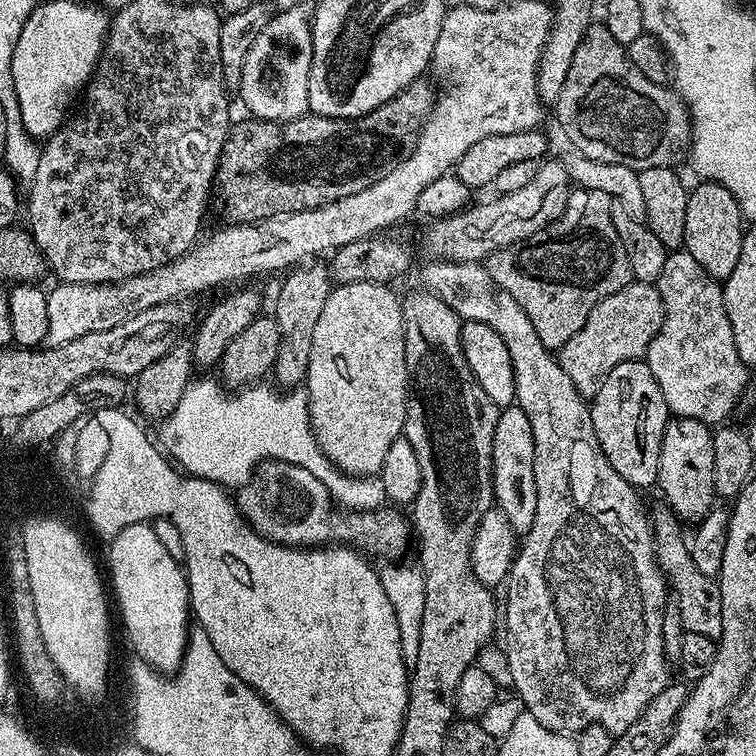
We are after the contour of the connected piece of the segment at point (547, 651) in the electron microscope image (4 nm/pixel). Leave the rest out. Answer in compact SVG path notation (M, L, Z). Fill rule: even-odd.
M453 260L428 262L428 265L420 272L420 280L424 283L421 285L427 291L435 292L442 298L442 302L446 302L446 306L453 308L460 316L461 321L482 322L493 328L502 338L502 342L506 342L506 350L510 350L510 358L514 366L515 403L530 418L530 430L534 434L534 486L538 490L538 510L534 510L534 522L523 537L516 559L512 562L512 570L508 573L506 581L508 601L505 604L503 601L502 604L502 632L504 628L504 640L508 643L508 676L512 679L513 686L516 687L513 688L515 695L519 696L526 711L534 718L538 718L538 722L542 722L542 726L546 726L546 730L579 734L586 726L601 724L603 728L613 734L624 732L630 726L634 726L634 722L638 722L642 710L646 710L648 703L654 698L658 698L658 694L662 694L662 690L670 682L670 676L668 676L670 662L666 658L662 646L666 581L663 572L660 571L660 565L656 563L656 548L652 545L652 522L646 508L644 512L643 506L640 505L641 493L633 488L630 482L626 482L626 478L622 478L622 474L618 474L618 470L614 470L614 466L610 466L610 462L594 434L594 422L589 401L574 386L570 374L566 374L566 370L562 370L559 359L544 345L542 338L538 338L538 334L534 330L534 322L530 322L530 318L526 318L522 306L518 306L518 302L514 302L514 298L510 298L510 294L506 294L506 290L502 290L502 286L498 286L494 282L494 278L483 263L456 264Z

